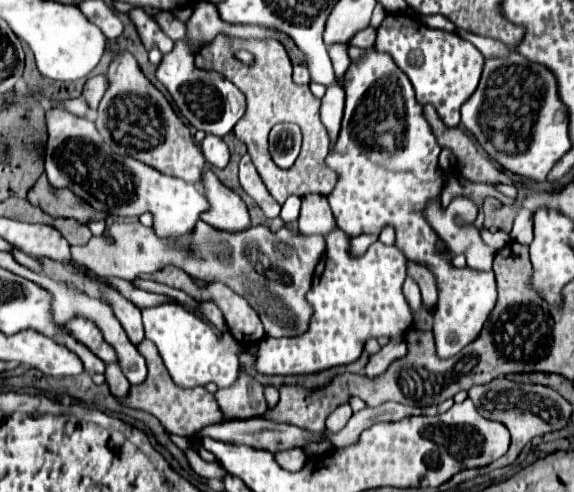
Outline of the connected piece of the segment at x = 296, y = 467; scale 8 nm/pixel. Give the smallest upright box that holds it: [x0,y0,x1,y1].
[278,447,306,471]

